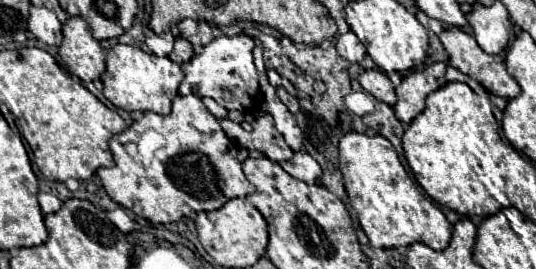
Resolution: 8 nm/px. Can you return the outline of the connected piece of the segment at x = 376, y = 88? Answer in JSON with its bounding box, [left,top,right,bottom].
[359,69,397,105]

